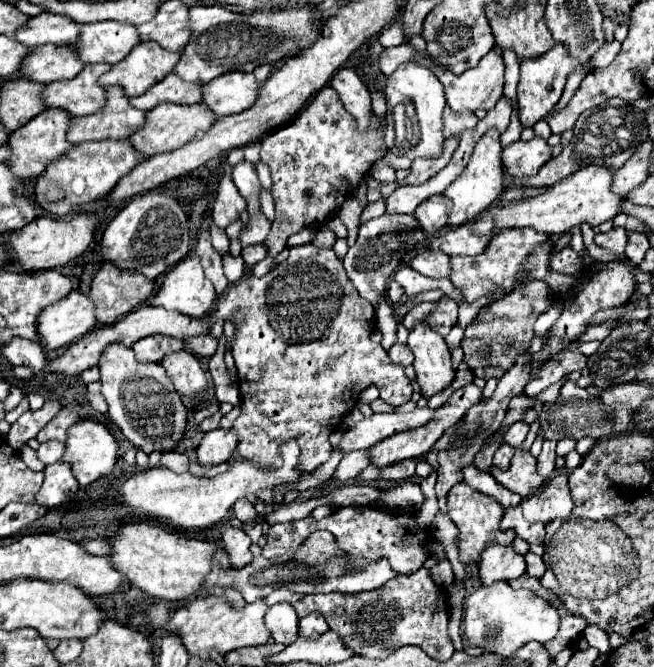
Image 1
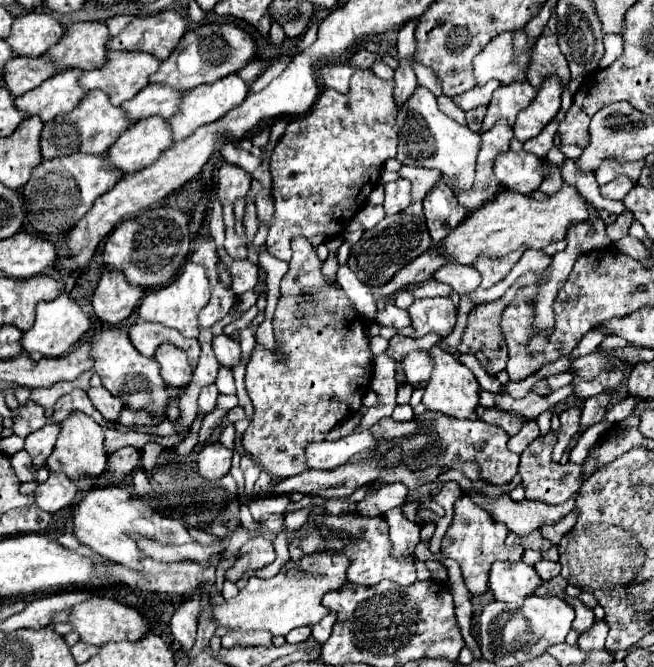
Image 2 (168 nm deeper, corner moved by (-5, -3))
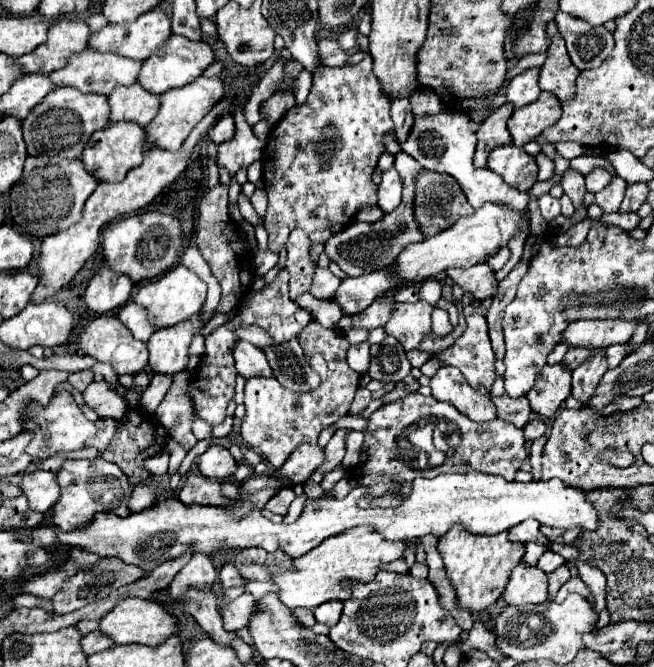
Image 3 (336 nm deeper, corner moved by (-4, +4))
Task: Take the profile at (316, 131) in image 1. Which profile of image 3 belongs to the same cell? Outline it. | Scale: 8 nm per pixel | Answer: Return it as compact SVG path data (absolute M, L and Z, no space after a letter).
M369 55L357 65L319 67L313 73L313 87L307 101L283 115L271 131L271 141L267 141L263 153L263 183L269 197L263 225L269 233L269 249L273 253L283 249L295 227L303 229L311 243L325 243L331 235L343 231L361 207L377 205L377 187L371 175L385 151L383 137L395 137L389 105L389 97L373 73L373 59Z

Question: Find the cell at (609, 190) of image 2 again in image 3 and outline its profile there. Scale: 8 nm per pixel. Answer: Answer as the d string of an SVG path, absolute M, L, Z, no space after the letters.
M593 169L593 171L585 177L587 191L593 193L593 195L599 193L599 191L603 191L611 181L613 181L613 177L611 177L605 169Z

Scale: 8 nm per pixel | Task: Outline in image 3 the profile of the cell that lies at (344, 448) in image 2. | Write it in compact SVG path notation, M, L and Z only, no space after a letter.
M305 443L291 453L289 461L285 461L285 465L277 471L277 475L291 479L293 485L305 483L313 475L313 471L323 465L323 461L325 461L325 449L319 445Z

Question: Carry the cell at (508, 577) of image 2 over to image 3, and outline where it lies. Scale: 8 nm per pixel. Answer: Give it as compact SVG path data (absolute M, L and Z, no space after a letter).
M521 561L511 571L511 577L503 589L503 599L507 605L543 603L547 601L547 589L547 575L541 569L529 567Z

